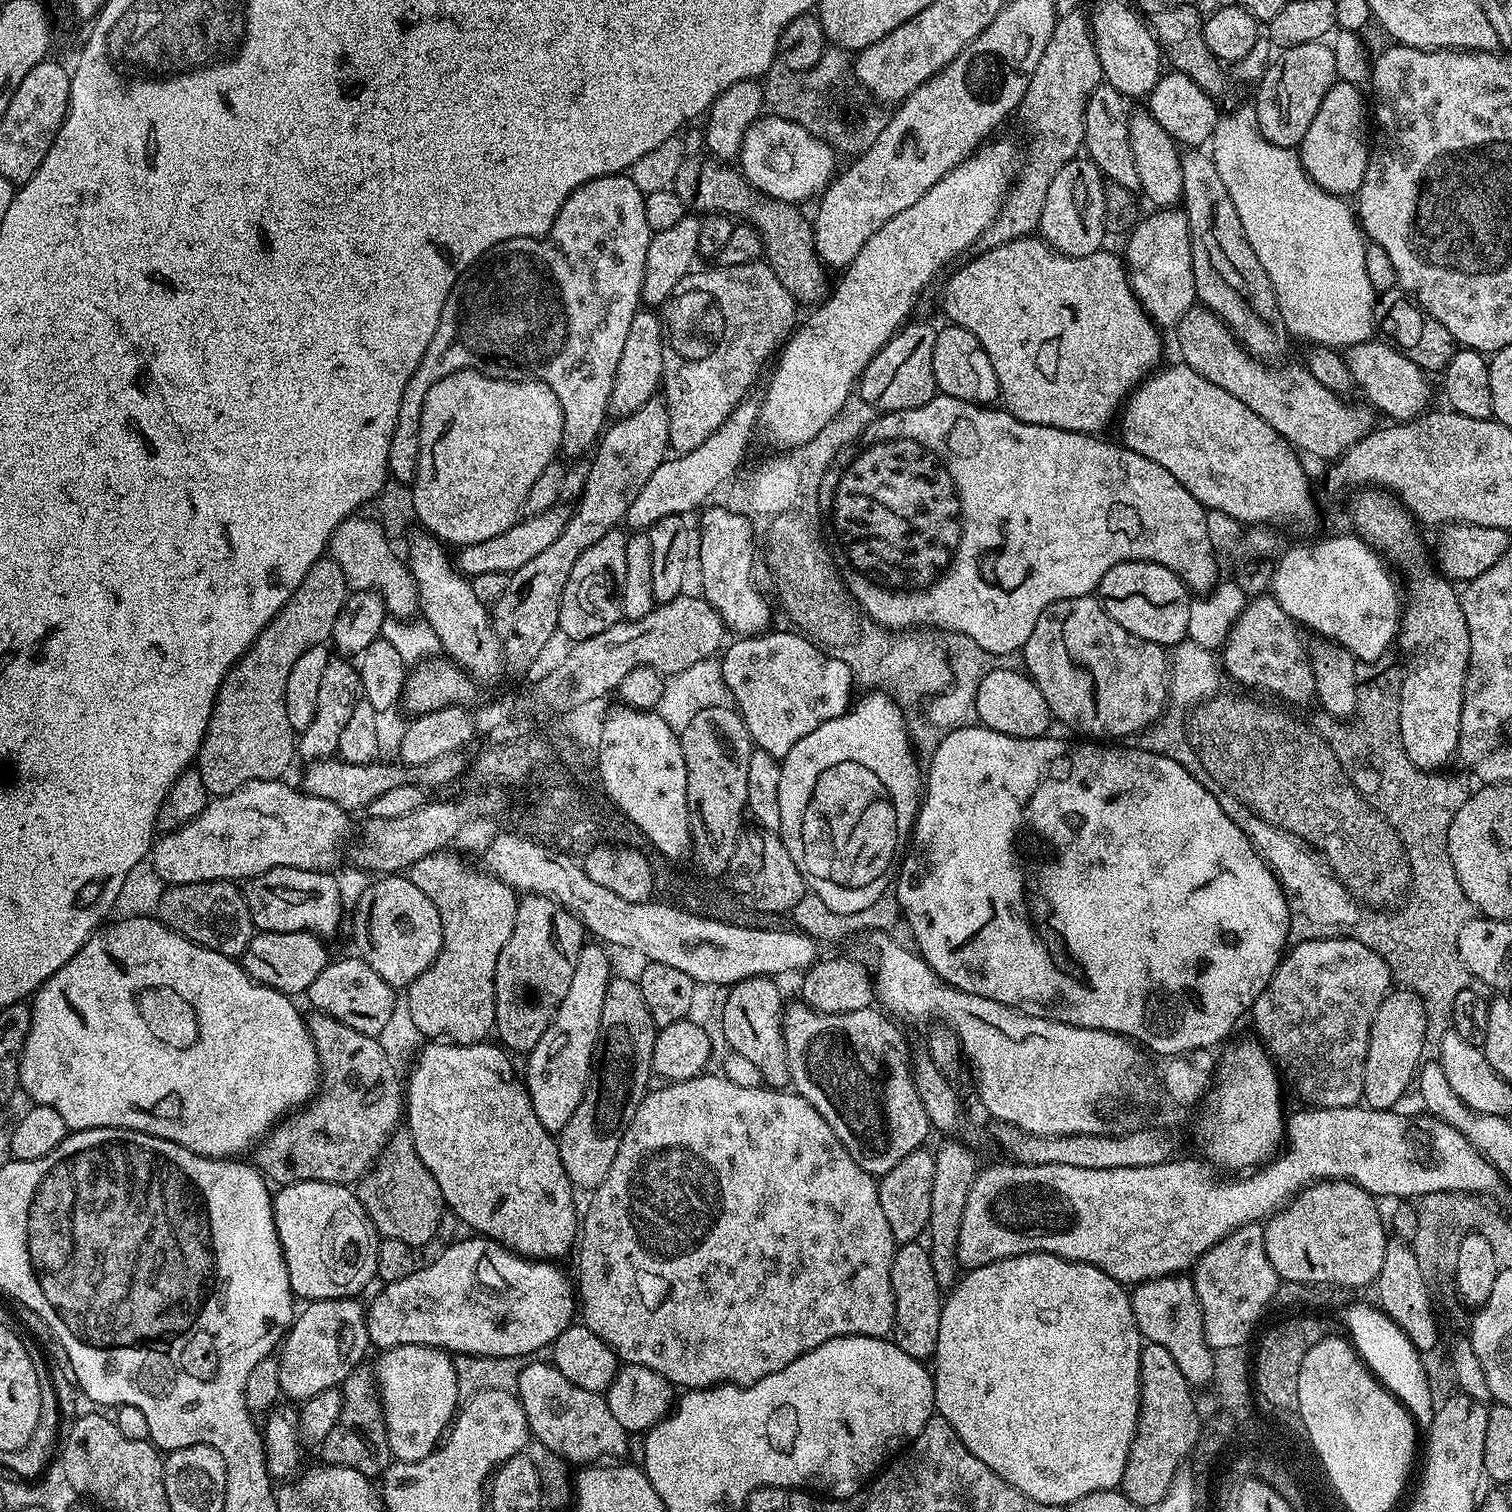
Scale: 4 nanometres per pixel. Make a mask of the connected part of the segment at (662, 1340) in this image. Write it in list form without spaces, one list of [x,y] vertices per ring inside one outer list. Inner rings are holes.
[[[701,1074],[690,1078],[689,1080],[677,1080],[675,1082],[665,1083],[664,1088],[653,1087],[648,1095],[638,1106],[638,1110],[634,1114],[634,1118],[630,1122],[630,1126],[626,1130],[626,1134],[622,1138],[620,1145],[626,1150],[636,1150],[636,1152],[628,1152],[622,1154],[620,1160],[614,1160],[614,1166],[620,1166],[616,1172],[618,1180],[626,1180],[624,1184],[618,1182],[618,1186],[622,1186],[620,1192],[624,1192],[624,1200],[620,1202],[618,1208],[610,1208],[614,1210],[612,1216],[612,1230],[594,1230],[590,1226],[590,1230],[581,1227],[578,1232],[578,1252],[580,1248],[580,1284],[578,1280],[578,1292],[581,1297],[588,1296],[588,1308],[592,1313],[589,1314],[587,1323],[590,1325],[592,1332],[598,1334],[598,1338],[602,1338],[602,1342],[606,1342],[606,1346],[610,1346],[616,1351],[617,1357],[624,1364],[637,1364],[638,1366],[646,1366],[650,1370],[654,1370],[658,1374],[662,1374],[662,1378],[666,1378],[673,1386],[679,1386],[681,1389],[691,1390],[693,1388],[710,1388],[718,1384],[739,1384],[747,1386],[758,1382],[762,1378],[766,1378],[766,1374],[778,1374],[778,1370],[782,1370],[786,1366],[790,1366],[790,1362],[794,1362],[802,1354],[806,1354],[810,1350],[814,1350],[818,1346],[822,1346],[822,1342],[830,1342],[839,1336],[878,1336],[887,1337],[889,1333],[896,1327],[896,1315],[894,1314],[894,1290],[890,1282],[890,1274],[892,1273],[892,1263],[896,1257],[896,1249],[898,1247],[894,1234],[890,1234],[890,1226],[886,1223],[886,1214],[882,1214],[882,1202],[880,1201],[880,1189],[877,1181],[866,1170],[862,1170],[862,1166],[858,1166],[858,1162],[854,1162],[854,1158],[850,1158],[848,1149],[842,1146],[842,1142],[834,1134],[834,1130],[830,1130],[830,1126],[826,1122],[826,1118],[822,1118],[822,1114],[818,1114],[818,1110],[814,1110],[814,1106],[810,1106],[810,1102],[806,1102],[806,1098],[796,1095],[792,1090],[777,1090],[767,1086],[758,1088],[747,1088],[746,1086],[734,1086],[734,1082],[730,1082],[723,1074],[716,1076],[708,1076],[709,1074]],[[636,1212],[640,1214],[640,1218],[644,1220],[644,1236],[636,1234]],[[598,1244],[604,1244],[604,1254],[608,1254],[602,1260],[598,1260]]]

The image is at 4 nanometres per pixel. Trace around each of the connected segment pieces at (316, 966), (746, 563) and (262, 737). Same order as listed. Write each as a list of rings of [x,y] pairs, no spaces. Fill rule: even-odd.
[[[257,931],[253,935],[252,941],[246,946],[242,953],[242,967],[245,974],[256,984],[265,984],[268,988],[273,988],[285,994],[307,993],[310,982],[322,974],[324,967],[330,963],[330,955],[324,949],[325,941],[312,932],[262,932]]]
[[[727,506],[703,509],[698,532],[698,556],[700,552],[700,584],[704,587],[703,599],[714,606],[724,620],[725,629],[732,628],[741,637],[747,638],[769,627],[772,612],[764,596],[752,585],[752,563],[758,560],[758,552],[752,549],[754,533],[752,524],[742,515]]]
[[[330,558],[317,560],[306,578],[302,578],[298,590],[294,590],[292,597],[286,601],[283,610],[266,625],[262,634],[258,634],[244,657],[224,675],[200,753],[194,761],[195,771],[199,772],[202,782],[206,782],[209,797],[225,796],[255,780],[279,780],[291,766],[292,759],[297,759],[298,736],[293,731],[286,710],[287,678],[304,651],[324,644],[331,637],[334,618],[338,618],[349,595],[348,580],[342,574],[342,566]]]

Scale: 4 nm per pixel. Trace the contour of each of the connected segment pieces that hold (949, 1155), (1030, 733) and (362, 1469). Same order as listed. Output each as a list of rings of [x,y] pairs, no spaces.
[[[948,1138],[940,1149],[935,1149],[936,1165],[934,1166],[934,1190],[930,1190],[930,1218],[926,1229],[926,1247],[930,1262],[934,1266],[934,1278],[938,1278],[941,1289],[948,1290],[955,1285],[962,1265],[956,1257],[958,1230],[966,1210],[970,1186],[976,1181],[978,1163],[969,1145]]]
[[[994,668],[982,678],[976,695],[976,719],[985,728],[1018,738],[1047,736],[1051,729],[1048,727],[1054,724],[1050,706],[1046,706],[1046,698],[1042,698],[1042,690],[1038,690],[1031,676],[1015,668]]]
[[[368,1388],[343,1389],[344,1401],[342,1410],[338,1415],[337,1424],[328,1434],[318,1450],[325,1456],[329,1465],[349,1462],[351,1467],[357,1468],[362,1475],[376,1478],[383,1473],[394,1457],[388,1445],[388,1431],[384,1421],[384,1406],[380,1402],[379,1395],[374,1394]]]

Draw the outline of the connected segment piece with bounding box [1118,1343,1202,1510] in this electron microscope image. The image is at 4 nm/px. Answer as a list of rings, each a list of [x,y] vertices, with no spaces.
[[[1145,1343],[1140,1350],[1140,1417],[1126,1458],[1126,1470],[1118,1485],[1130,1502],[1155,1509],[1166,1498],[1176,1475],[1193,1455],[1202,1416],[1196,1413],[1193,1385],[1178,1370],[1178,1362],[1162,1346]]]

